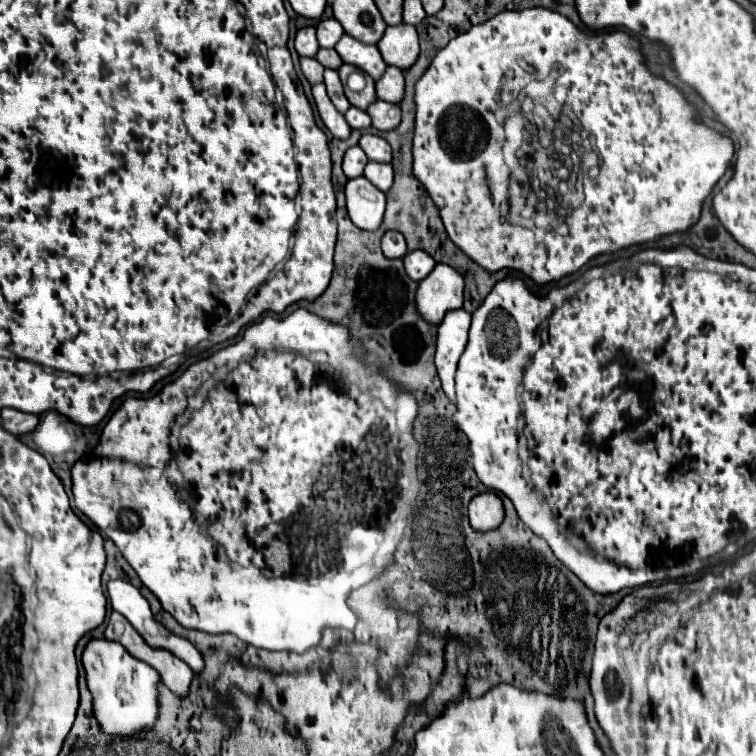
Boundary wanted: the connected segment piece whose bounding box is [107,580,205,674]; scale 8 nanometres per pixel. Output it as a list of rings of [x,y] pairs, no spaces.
[[[109,580],[109,584],[107,584],[107,594],[109,594],[109,600],[111,600],[111,608],[117,610],[119,614],[123,614],[123,616],[131,622],[131,626],[143,636],[143,640],[145,640],[151,648],[155,648],[155,650],[169,650],[171,654],[175,654],[177,658],[181,658],[183,662],[187,662],[189,668],[191,668],[195,674],[199,674],[199,672],[203,670],[205,664],[203,664],[203,658],[201,658],[201,654],[197,652],[197,648],[195,648],[189,640],[179,638],[179,636],[175,636],[173,632],[169,632],[163,624],[159,624],[159,622],[153,618],[153,614],[151,614],[151,610],[149,610],[149,602],[141,596],[139,588],[135,588],[133,584],[129,584],[129,582],[125,582],[125,580]]]

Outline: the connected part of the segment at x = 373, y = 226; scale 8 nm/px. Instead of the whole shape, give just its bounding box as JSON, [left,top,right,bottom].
[347,176,385,230]

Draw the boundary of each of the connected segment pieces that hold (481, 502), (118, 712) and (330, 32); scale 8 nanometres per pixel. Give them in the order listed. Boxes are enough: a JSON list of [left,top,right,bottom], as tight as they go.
[[469,492,505,532],[83,638,159,734],[317,18,345,48]]

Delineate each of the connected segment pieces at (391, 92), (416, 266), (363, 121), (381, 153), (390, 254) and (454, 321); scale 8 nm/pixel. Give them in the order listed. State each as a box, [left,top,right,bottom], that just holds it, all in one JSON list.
[[375,66,405,104],[403,250,435,282],[345,106,371,128],[359,134,391,162],[381,230,407,260],[435,310,471,402]]

